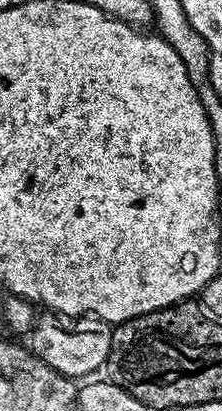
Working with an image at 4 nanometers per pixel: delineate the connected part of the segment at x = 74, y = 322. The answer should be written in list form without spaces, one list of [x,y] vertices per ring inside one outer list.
[[[47,311],[36,318],[35,326],[29,334],[30,350],[39,357],[40,362],[49,365],[52,372],[72,379],[83,379],[92,376],[91,373],[97,369],[102,370],[111,346],[112,326],[90,315],[75,317]]]

